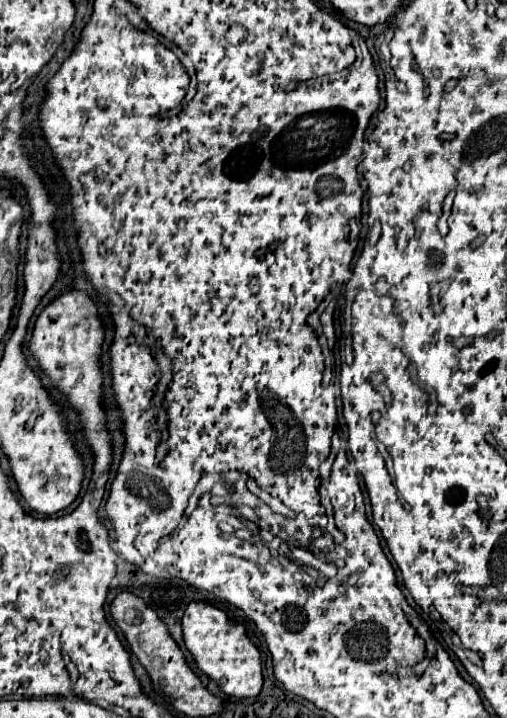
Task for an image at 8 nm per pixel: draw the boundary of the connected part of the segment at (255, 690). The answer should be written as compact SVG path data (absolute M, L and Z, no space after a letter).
M191 602L183 614L183 640L197 666L213 678L227 696L255 698L261 692L261 654L249 640L245 626L231 622L223 610L205 602Z

